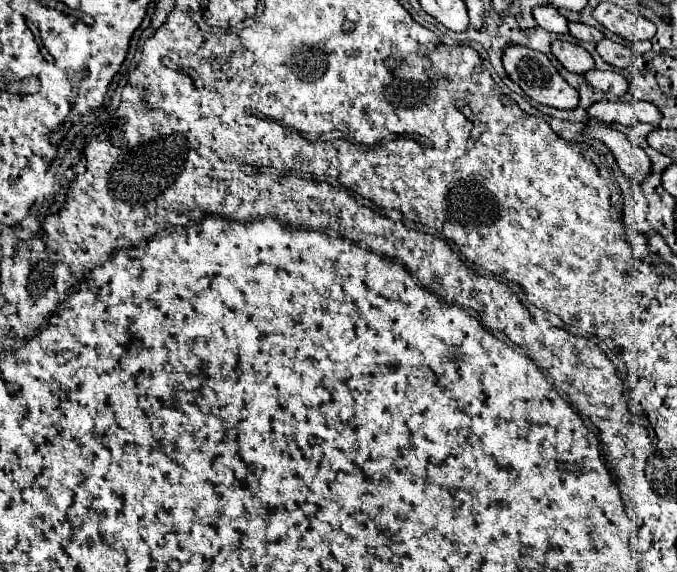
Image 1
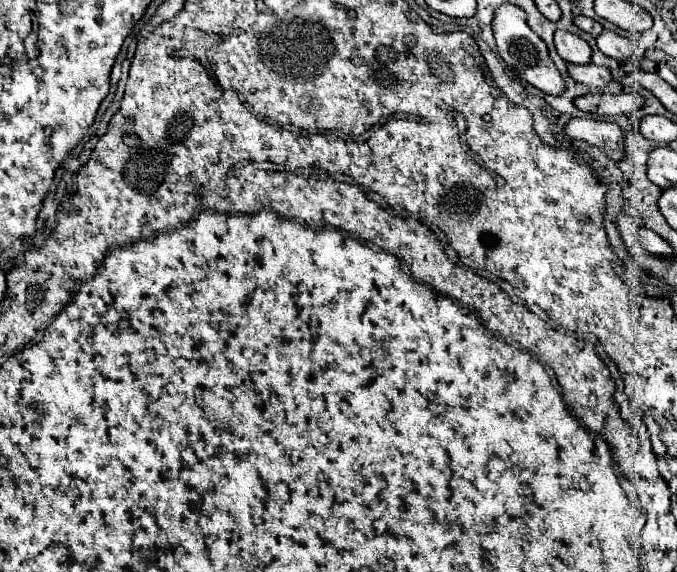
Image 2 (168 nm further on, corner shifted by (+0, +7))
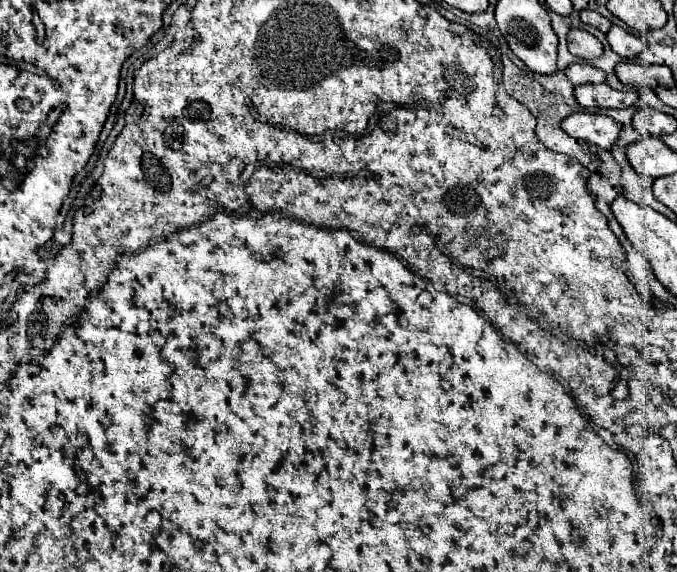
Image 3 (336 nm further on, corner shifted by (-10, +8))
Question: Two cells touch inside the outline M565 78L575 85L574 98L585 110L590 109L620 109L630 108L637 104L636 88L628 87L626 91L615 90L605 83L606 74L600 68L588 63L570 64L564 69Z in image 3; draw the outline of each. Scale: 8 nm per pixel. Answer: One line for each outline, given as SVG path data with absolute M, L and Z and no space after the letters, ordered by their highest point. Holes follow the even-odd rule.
M588 63L570 64L564 69L565 78L570 80L571 85L598 84L606 81L606 74L600 68L592 67Z
M605 82L598 84L581 84L574 88L574 98L585 110L630 108L637 104L639 94L636 88L628 87L626 91L615 90Z

